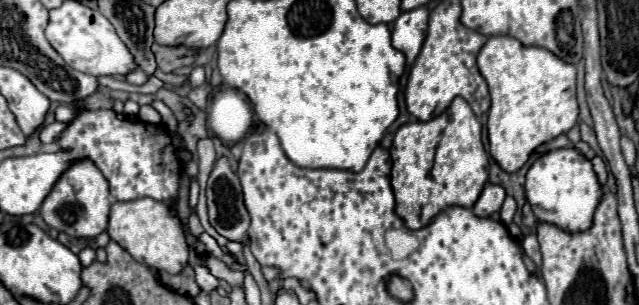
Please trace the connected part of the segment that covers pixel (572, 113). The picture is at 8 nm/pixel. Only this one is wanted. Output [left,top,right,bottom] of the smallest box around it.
[478,35,578,173]

